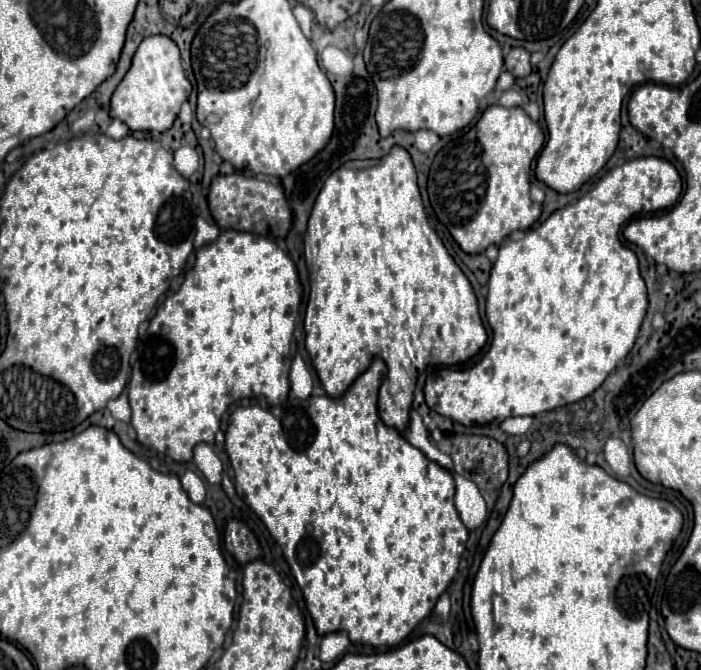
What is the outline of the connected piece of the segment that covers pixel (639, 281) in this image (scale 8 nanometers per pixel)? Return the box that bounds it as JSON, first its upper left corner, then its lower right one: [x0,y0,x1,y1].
[425,157,681,425]

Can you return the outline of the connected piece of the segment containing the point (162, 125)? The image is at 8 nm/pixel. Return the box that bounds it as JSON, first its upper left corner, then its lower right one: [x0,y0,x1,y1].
[111,35,193,131]

